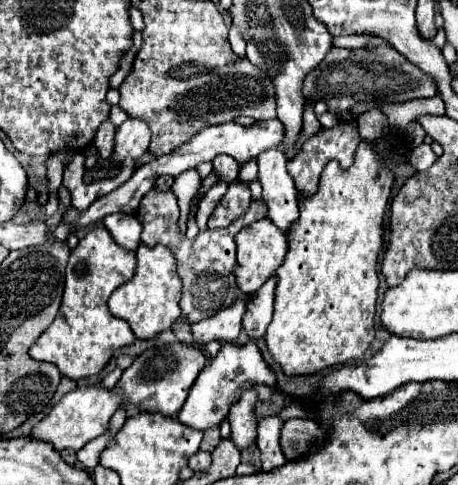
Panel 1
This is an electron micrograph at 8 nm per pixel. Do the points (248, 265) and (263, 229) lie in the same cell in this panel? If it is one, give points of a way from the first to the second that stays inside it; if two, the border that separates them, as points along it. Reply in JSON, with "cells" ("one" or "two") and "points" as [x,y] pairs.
{"cells":"one","points":[[250,263]]}

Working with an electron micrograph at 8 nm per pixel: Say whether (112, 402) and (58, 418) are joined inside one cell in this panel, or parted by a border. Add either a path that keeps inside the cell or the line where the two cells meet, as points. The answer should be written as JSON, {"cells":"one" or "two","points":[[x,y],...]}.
{"cells":"one","points":[[98,405],[74,423],[61,421]]}

